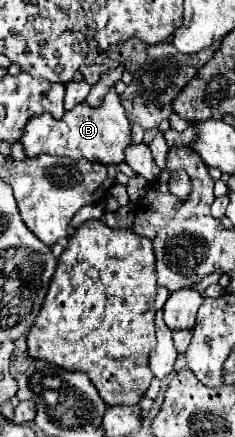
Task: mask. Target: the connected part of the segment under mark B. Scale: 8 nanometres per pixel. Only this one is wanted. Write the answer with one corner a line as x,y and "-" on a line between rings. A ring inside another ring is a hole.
109,89
101,107
89,107
87,103
81,103
81,105
73,107
71,111
65,111
65,115
59,121
55,121
49,113
33,115
29,119
29,123
25,125
21,143
23,143
25,155
29,155
29,157
47,153
47,155
63,155
63,157
71,157
71,159
83,157
93,163
117,165
125,159
123,151
129,145
129,133
131,133
131,125
129,125
127,113
125,113
115,89

